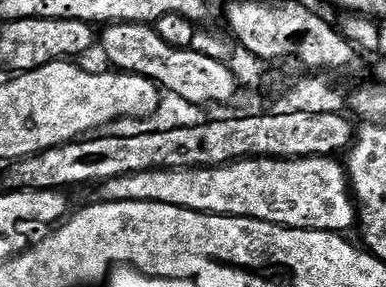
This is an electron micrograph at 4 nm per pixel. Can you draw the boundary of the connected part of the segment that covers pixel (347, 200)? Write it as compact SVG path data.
M335 157L326 158L244 158L240 162L227 162L224 166L188 166L185 170L146 170L137 174L123 174L118 178L107 179L103 183L106 192L105 197L121 202L161 202L162 204L174 204L178 208L197 210L203 214L229 214L239 218L257 218L263 222L273 222L279 226L293 226L295 230L330 230L333 232L348 232L348 229L358 222L358 203L354 197L347 169L336 163Z

